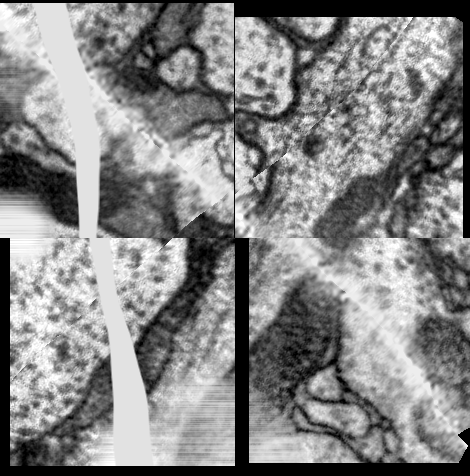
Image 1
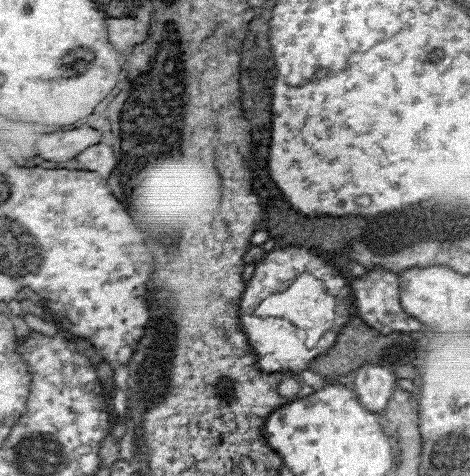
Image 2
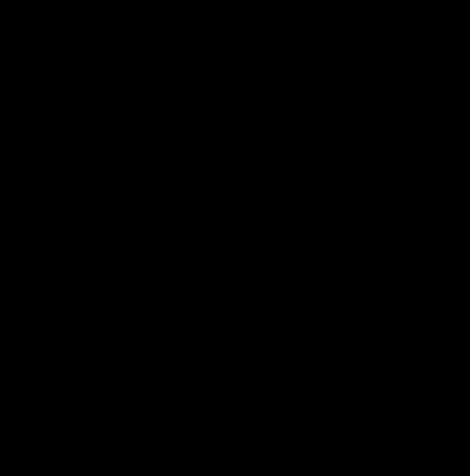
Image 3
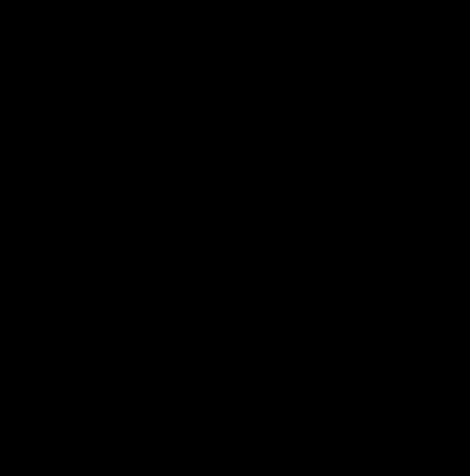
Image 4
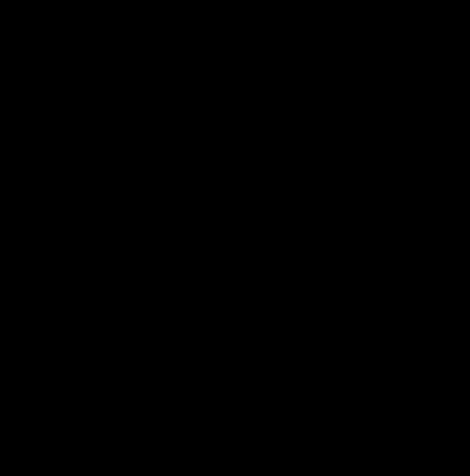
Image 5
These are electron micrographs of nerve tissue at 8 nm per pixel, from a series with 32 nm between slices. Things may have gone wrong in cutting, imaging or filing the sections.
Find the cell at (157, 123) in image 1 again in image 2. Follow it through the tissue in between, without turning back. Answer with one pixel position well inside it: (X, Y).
(357, 343)

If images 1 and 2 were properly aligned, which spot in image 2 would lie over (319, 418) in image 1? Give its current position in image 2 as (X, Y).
(84, 131)

